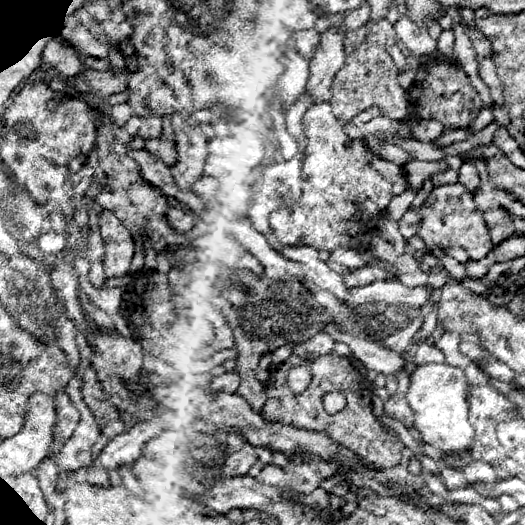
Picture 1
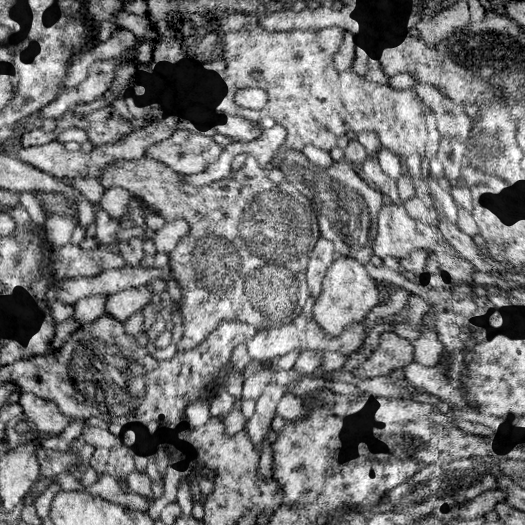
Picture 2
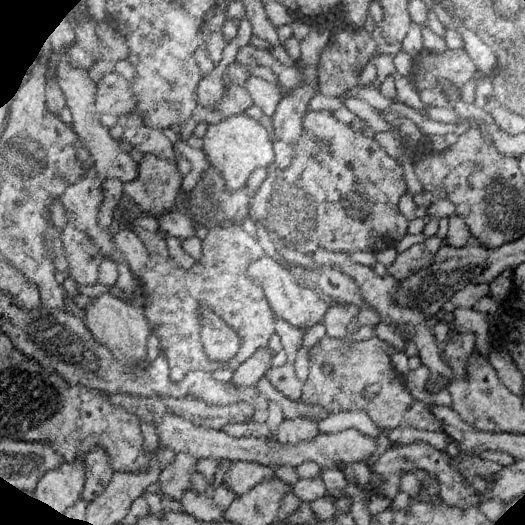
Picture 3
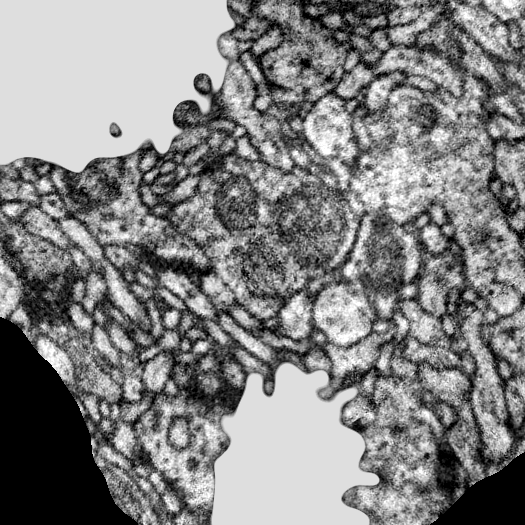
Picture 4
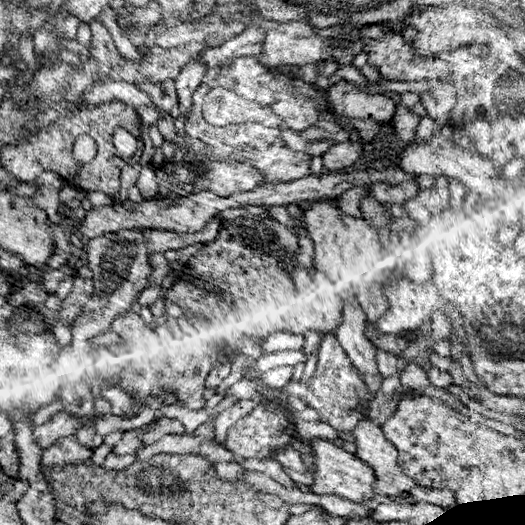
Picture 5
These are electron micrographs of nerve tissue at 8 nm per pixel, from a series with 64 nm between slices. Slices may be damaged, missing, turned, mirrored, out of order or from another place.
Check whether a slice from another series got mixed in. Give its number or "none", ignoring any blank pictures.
none

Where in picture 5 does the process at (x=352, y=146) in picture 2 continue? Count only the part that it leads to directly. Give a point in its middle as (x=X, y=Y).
(x=339, y=156)

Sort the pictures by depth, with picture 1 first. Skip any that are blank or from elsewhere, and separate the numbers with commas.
1, 5, 3, 4, 2

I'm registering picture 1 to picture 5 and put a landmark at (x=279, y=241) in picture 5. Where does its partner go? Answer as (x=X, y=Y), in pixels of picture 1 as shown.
(x=275, y=194)

